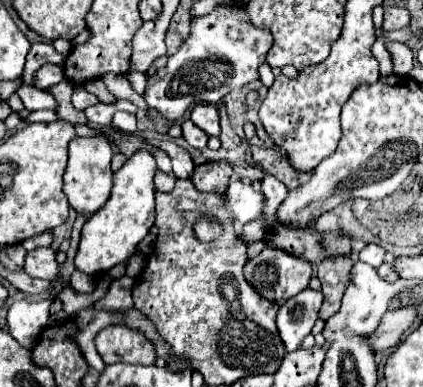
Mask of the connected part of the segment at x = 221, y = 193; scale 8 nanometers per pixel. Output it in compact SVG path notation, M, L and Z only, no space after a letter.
M218 159L218 161L208 161L204 165L198 165L192 173L192 183L198 191L202 193L212 193L216 191L216 195L220 197L220 201L226 203L226 185L228 179L232 175L232 165L226 159Z

